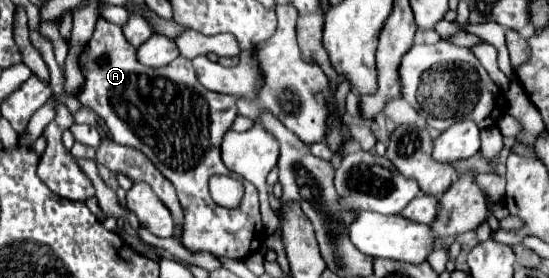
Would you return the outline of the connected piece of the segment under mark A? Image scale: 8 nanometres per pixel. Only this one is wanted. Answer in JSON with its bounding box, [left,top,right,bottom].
[77,19,265,259]

